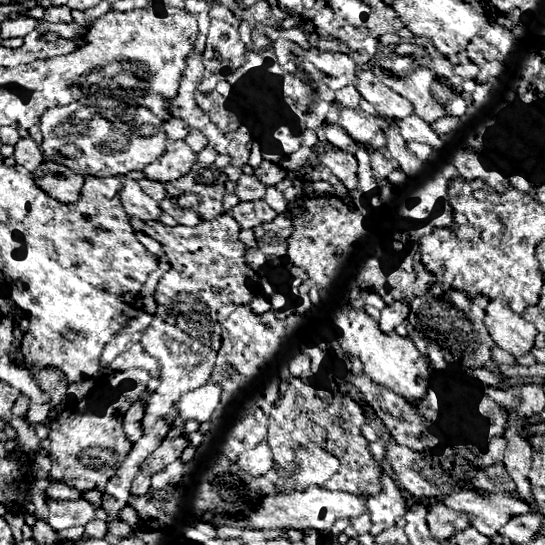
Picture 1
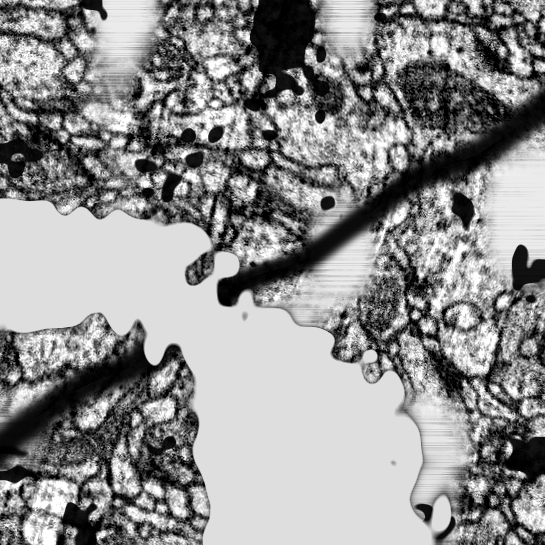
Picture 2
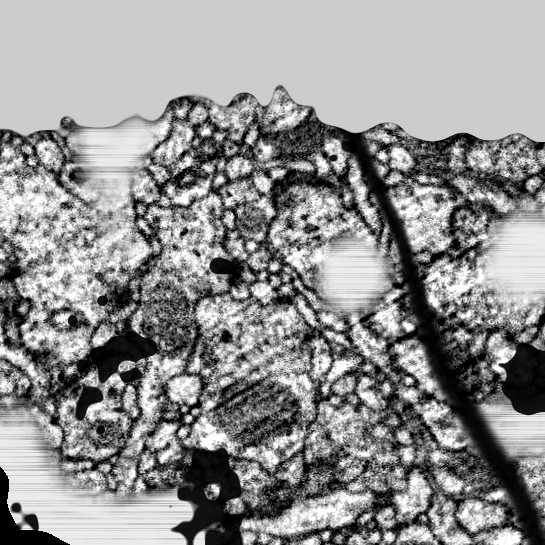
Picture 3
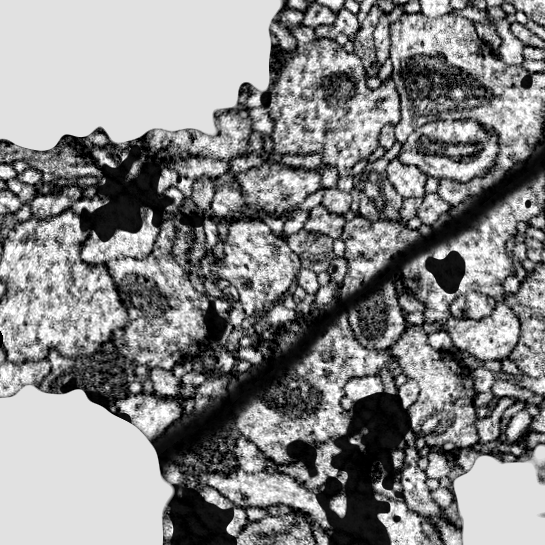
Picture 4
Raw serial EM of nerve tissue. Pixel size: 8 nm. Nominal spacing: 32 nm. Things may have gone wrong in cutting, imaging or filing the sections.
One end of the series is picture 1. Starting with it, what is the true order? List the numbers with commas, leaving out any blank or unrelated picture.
1, 3, 2, 4

